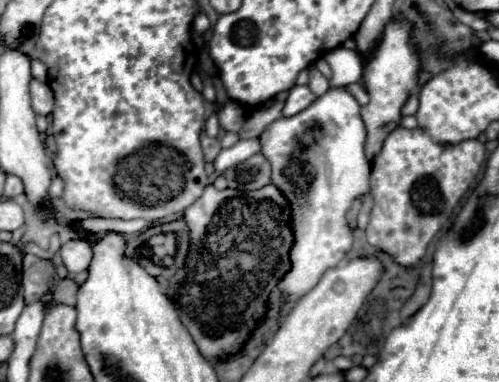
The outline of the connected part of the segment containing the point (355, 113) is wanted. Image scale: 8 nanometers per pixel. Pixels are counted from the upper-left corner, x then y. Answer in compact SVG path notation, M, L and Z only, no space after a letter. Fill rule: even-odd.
M330 88L300 114L272 122L260 140L262 154L272 164L272 182L292 206L292 228L296 236L290 252L292 270L278 284L288 300L282 308L286 314L352 248L354 232L348 226L346 212L358 196L368 192L370 164L364 156L366 128L356 98L344 88Z

